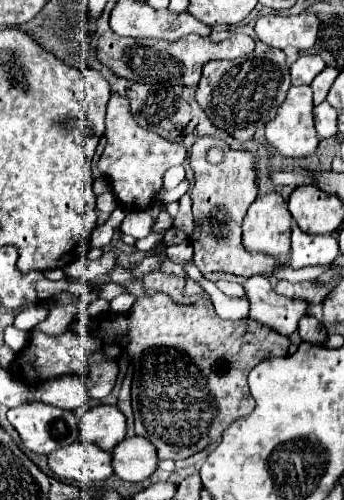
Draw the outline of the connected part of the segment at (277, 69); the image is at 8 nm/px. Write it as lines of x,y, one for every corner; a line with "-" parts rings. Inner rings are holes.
249,24
237,26
235,30
249,34
255,40
257,44
255,52
237,60
207,62
203,66
203,74
195,90
195,100
205,110
213,126
231,134
235,140
245,142
255,136
257,128
265,126
271,118
275,118
277,106
281,106
281,102
285,100
291,82
289,82
289,68
285,68
287,64
283,50
271,48
261,40
257,40
253,26

